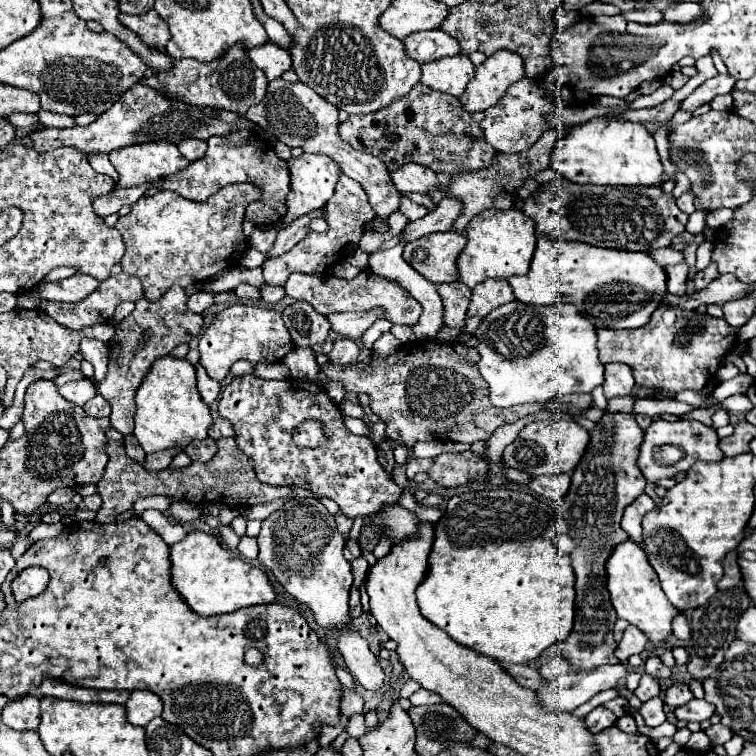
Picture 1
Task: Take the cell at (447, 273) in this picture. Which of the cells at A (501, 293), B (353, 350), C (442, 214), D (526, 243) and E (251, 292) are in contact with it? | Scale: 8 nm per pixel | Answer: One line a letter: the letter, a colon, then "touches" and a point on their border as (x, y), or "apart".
A: apart
B: apart
C: touches (427, 235)
D: touches (458, 256)
E: apart

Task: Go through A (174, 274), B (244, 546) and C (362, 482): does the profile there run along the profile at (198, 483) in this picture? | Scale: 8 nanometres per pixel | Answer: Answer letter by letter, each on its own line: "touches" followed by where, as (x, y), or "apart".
A: apart
B: apart
C: touches (254, 467)

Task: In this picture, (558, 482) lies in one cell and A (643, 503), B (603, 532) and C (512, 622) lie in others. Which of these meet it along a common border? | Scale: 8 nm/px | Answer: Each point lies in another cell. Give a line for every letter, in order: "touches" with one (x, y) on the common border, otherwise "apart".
A: apart
B: touches (568, 490)
C: touches (543, 498)

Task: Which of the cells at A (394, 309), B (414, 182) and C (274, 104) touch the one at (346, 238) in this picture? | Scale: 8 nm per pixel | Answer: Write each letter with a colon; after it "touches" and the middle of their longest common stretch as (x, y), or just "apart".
A: touches (303, 273)
B: apart
C: touches (364, 192)

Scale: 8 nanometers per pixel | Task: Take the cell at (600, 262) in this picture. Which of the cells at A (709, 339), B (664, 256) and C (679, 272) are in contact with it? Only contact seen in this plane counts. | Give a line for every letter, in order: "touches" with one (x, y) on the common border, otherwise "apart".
A: touches (631, 328)
B: touches (654, 260)
C: touches (666, 279)

